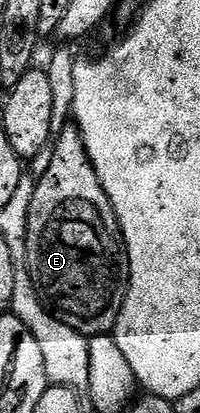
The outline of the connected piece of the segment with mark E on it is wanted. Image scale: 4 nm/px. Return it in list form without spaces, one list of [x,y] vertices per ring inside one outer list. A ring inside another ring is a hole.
[[[76,126],[65,127],[63,133],[56,136],[52,149],[51,165],[47,165],[47,173],[36,180],[31,197],[25,234],[24,270],[29,271],[27,279],[35,288],[36,298],[63,325],[86,337],[108,335],[116,328],[117,318],[125,304],[125,294],[129,288],[129,252],[125,249],[125,239],[121,236],[115,209],[95,173]]]

